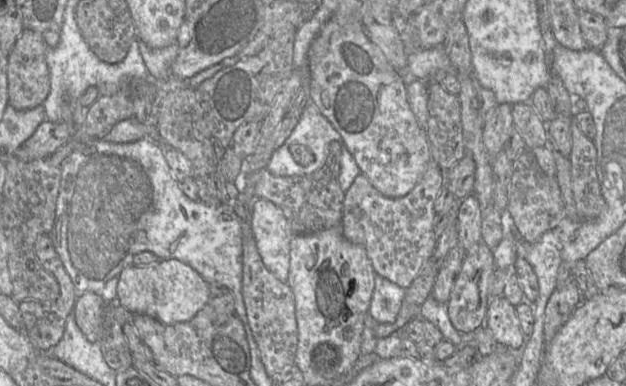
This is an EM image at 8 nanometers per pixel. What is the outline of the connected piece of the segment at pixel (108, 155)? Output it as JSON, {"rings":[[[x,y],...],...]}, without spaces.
{"rings":[[[149,138],[127,142],[114,143],[102,139],[92,139],[83,142],[66,157],[61,166],[60,190],[56,205],[54,225],[49,232],[54,248],[59,255],[67,273],[69,274],[77,293],[92,292],[100,294],[106,283],[113,277],[119,276],[121,271],[133,265],[133,257],[143,251],[154,253],[160,259],[177,259],[188,264],[197,271],[209,285],[221,285],[229,289],[235,300],[235,316],[243,323],[246,332],[252,332],[248,323],[246,308],[242,294],[242,227],[241,218],[234,208],[222,202],[219,206],[208,206],[199,200],[189,199],[180,189],[179,182],[174,178],[169,164],[156,142]]]}

